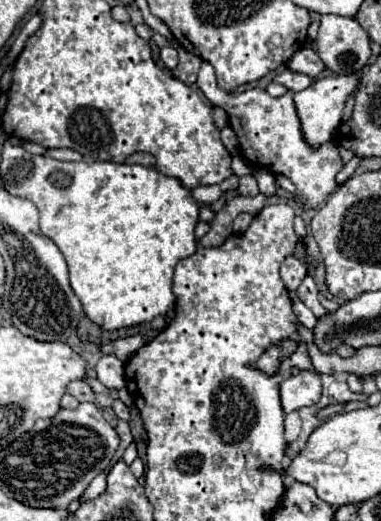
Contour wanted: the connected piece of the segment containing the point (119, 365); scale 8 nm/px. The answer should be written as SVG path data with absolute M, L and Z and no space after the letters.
M105 356L105 358L101 358L99 364L95 366L95 370L97 370L97 378L107 388L123 388L125 386L123 362L117 356Z

